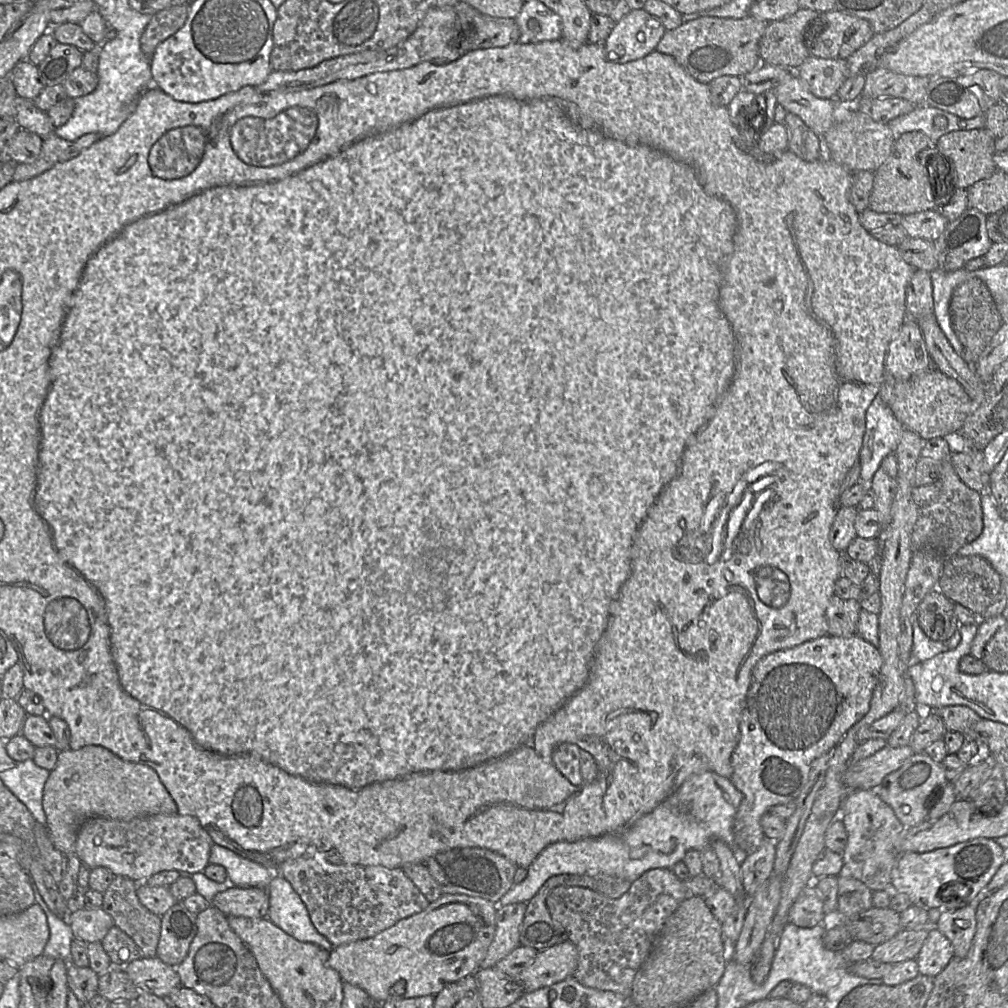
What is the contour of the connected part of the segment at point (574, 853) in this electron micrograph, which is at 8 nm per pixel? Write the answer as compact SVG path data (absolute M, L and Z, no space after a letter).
M710 771L695 774L664 802L620 832L576 842L559 841L545 847L528 867L526 878L513 884L498 906L528 903L549 878L560 874L610 875L633 882L648 870L671 868L683 861L688 850L701 852L711 847L714 840L724 842L742 861L748 853L736 846L733 834L734 818L741 801L742 794L729 778Z

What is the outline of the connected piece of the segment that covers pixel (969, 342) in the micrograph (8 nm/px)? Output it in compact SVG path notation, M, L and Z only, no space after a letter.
M969 277L956 285L949 301L951 326L964 346L964 359L974 365L1003 324L996 305L982 281Z

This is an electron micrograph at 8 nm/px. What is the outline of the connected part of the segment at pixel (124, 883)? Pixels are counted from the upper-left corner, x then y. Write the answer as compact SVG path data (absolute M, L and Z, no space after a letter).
M115 876L103 893L102 909L113 919L114 925L125 932L138 946L143 958L156 956L161 933L161 917L155 915L142 905L137 896L139 883L125 877Z

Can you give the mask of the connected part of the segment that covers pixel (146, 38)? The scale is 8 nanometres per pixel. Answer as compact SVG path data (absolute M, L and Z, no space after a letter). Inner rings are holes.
M189 4L172 6L153 14L140 39L142 52L152 58L158 44L176 33L188 14Z

